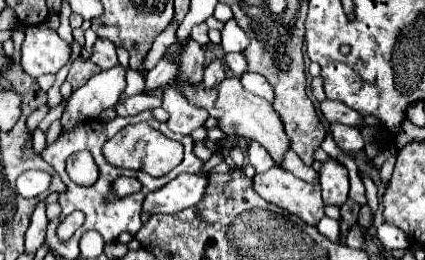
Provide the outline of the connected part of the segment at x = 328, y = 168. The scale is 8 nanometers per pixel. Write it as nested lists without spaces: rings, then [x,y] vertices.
[[[331,159],[331,161],[323,163],[319,175],[321,175],[319,183],[321,183],[321,189],[323,189],[325,205],[341,207],[347,201],[347,193],[349,193],[347,169]]]

